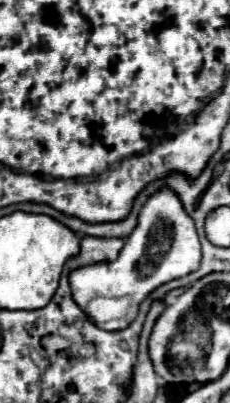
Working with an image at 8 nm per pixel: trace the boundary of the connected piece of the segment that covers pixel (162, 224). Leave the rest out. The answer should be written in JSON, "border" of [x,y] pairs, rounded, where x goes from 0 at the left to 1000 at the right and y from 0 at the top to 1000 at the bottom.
{"border":[[[700,464],[674,474],[639,504],[613,514],[596,533],[596,563],[578,578],[552,588],[543,613],[526,618],[509,648],[491,653],[413,653],[378,658],[352,667],[326,667],[300,682],[300,702],[317,717],[326,747],[352,757],[387,757],[387,742],[422,737],[570,737],[570,762],[561,777],[526,792],[491,792],[465,801],[439,801],[439,816],[465,821],[509,821],[552,811],[570,792],[596,782],[604,752],[691,707],[796,687],[865,663],[874,648],[874,603],[848,573],[839,543],[813,533],[787,494],[743,464]]]}

